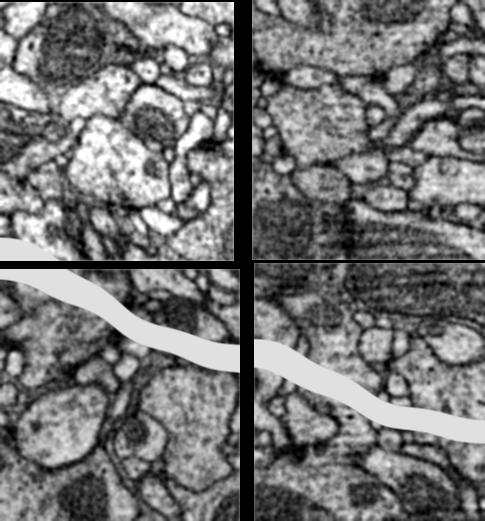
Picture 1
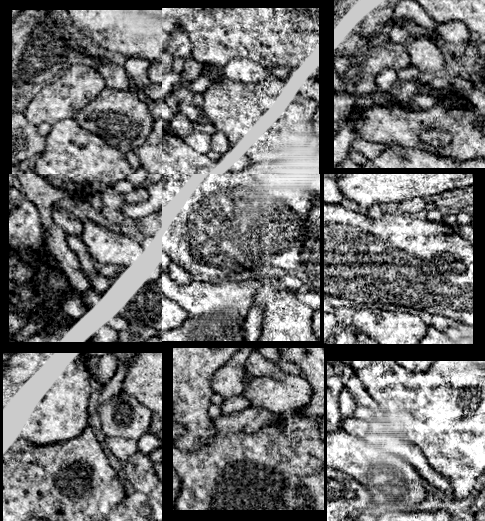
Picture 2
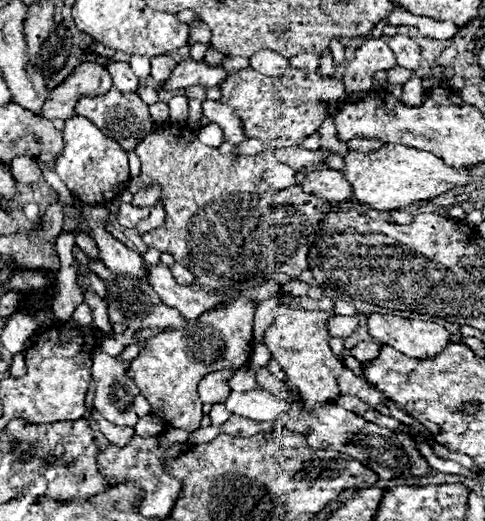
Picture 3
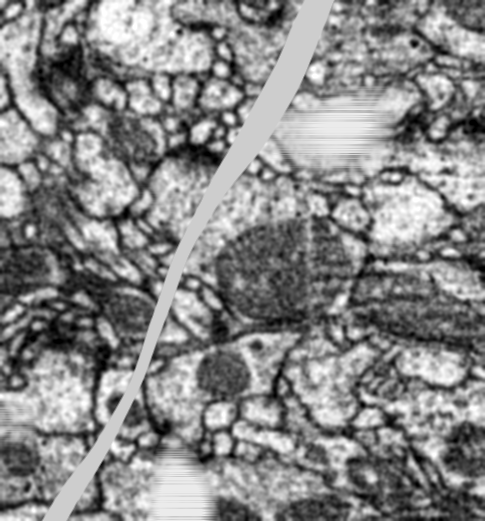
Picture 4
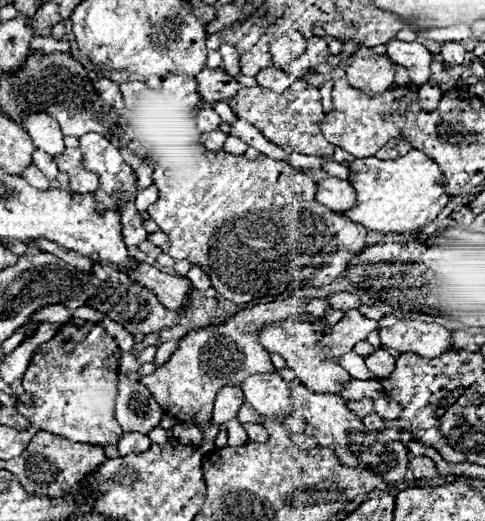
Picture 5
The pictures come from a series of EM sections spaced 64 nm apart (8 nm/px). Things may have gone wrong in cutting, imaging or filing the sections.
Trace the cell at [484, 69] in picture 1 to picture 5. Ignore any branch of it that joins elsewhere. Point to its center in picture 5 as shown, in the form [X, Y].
[413, 56]

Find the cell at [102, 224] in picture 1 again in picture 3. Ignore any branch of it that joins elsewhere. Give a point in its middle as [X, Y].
[85, 242]

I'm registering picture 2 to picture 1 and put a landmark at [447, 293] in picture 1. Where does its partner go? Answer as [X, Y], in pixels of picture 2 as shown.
[389, 281]

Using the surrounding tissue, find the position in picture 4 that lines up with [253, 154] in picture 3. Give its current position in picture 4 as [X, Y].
[293, 186]

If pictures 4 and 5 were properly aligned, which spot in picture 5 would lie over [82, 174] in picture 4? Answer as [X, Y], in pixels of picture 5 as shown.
[86, 181]

